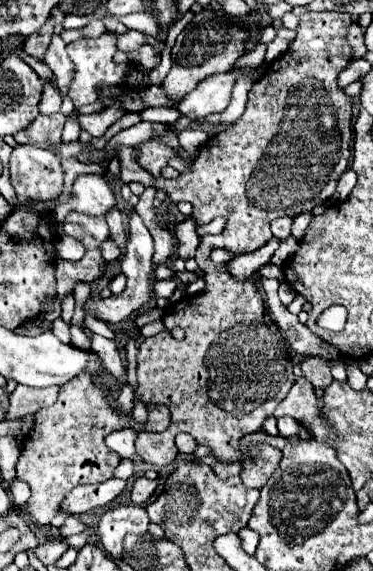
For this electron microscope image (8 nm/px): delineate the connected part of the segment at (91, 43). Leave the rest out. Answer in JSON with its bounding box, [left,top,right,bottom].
[66,31,130,109]

